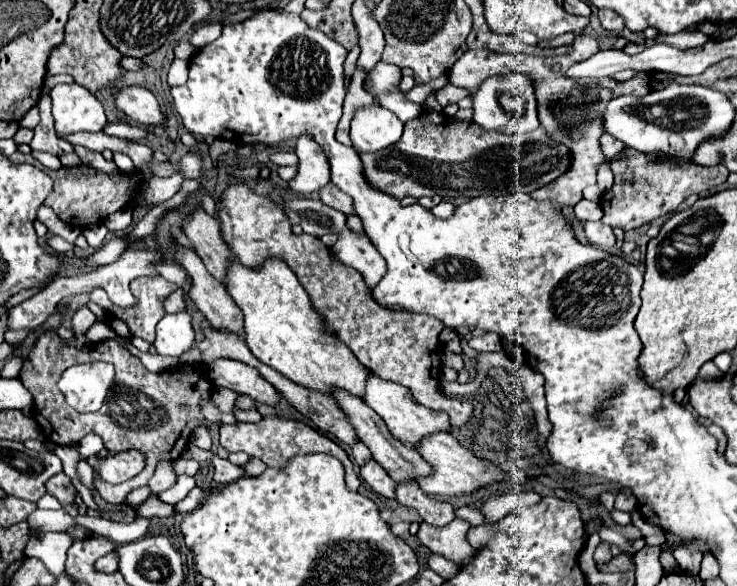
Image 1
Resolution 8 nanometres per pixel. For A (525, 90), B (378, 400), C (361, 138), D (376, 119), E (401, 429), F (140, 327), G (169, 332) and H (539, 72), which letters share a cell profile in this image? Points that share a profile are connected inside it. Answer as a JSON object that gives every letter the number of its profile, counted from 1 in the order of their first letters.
{"A":1,"B":2,"C":3,"D":3,"E":2,"F":4,"G":5,"H":6}

